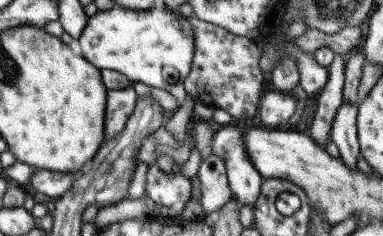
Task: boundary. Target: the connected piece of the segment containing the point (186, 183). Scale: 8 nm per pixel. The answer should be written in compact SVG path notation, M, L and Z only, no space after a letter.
M150 168L146 174L145 193L160 206L181 210L190 196L190 181L180 174L167 175L157 168Z

